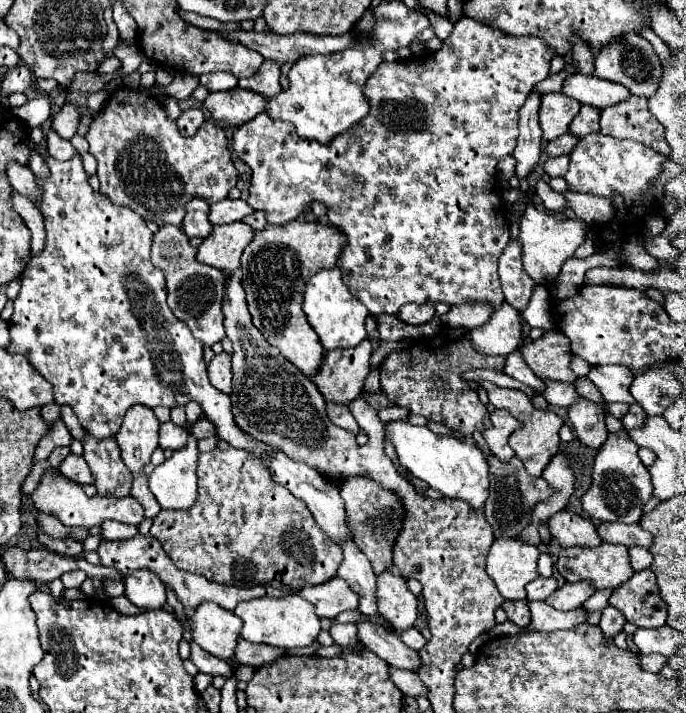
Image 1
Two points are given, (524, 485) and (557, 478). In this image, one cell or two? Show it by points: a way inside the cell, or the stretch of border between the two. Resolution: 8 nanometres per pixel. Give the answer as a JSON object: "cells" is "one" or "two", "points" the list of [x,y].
{"cells":"two","points":[[520,537],[521,533],[531,526],[533,509],[537,506],[537,503],[548,499],[554,493],[554,489],[549,487],[549,484],[541,477]]}

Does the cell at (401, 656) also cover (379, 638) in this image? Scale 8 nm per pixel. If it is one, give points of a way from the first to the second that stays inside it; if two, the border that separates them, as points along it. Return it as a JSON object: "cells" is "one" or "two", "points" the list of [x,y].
{"cells":"one","points":[[398,655]]}

